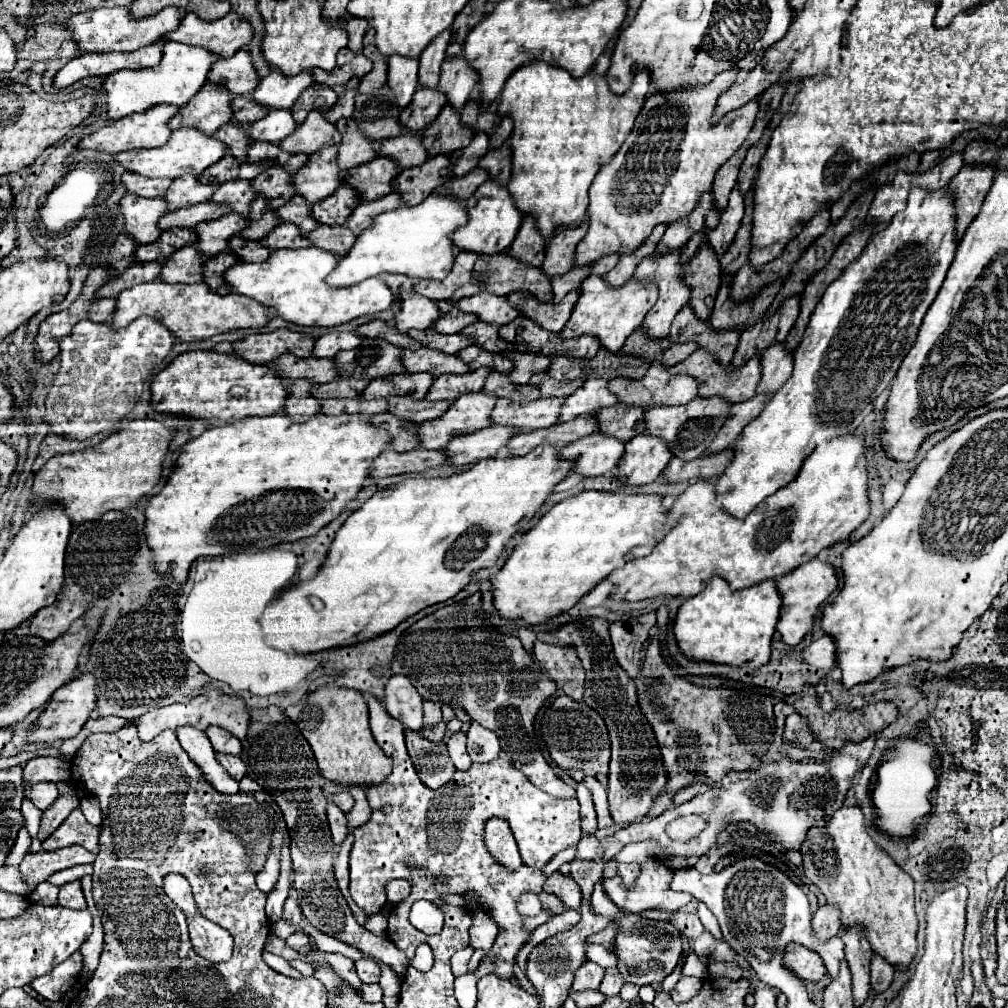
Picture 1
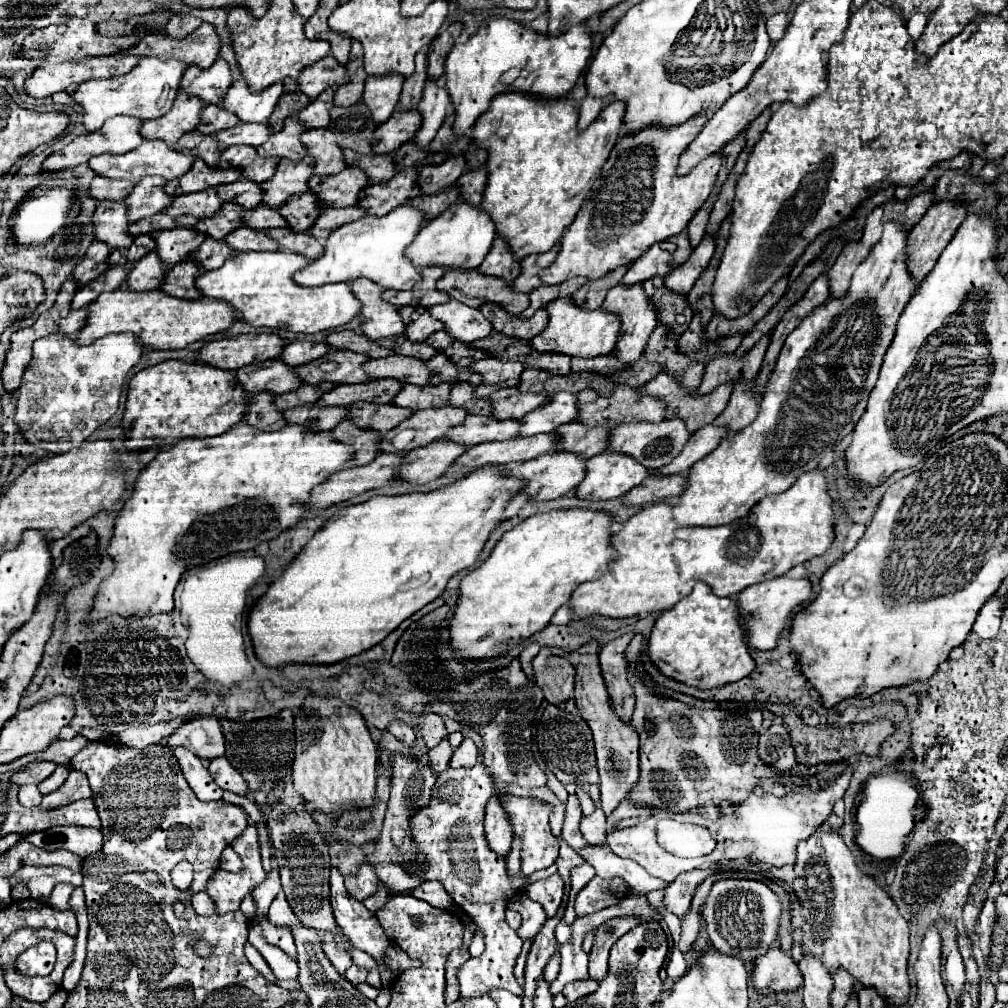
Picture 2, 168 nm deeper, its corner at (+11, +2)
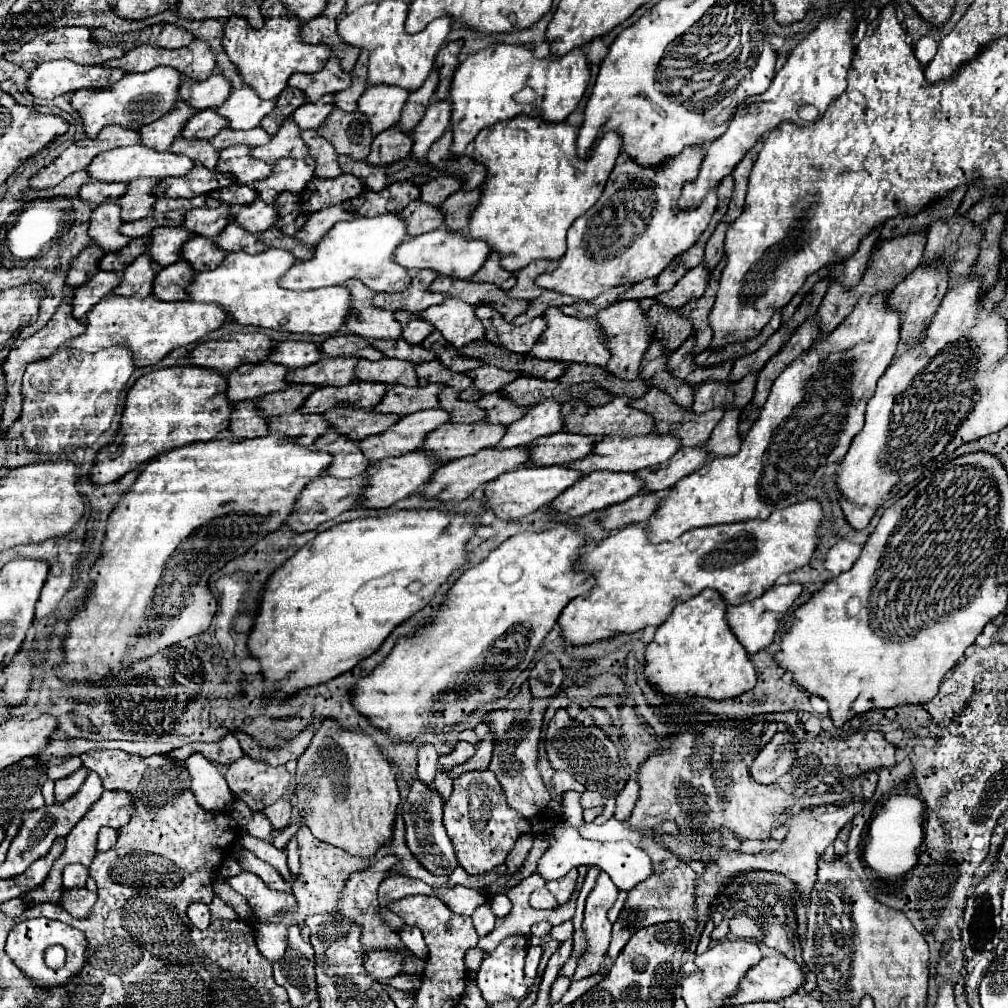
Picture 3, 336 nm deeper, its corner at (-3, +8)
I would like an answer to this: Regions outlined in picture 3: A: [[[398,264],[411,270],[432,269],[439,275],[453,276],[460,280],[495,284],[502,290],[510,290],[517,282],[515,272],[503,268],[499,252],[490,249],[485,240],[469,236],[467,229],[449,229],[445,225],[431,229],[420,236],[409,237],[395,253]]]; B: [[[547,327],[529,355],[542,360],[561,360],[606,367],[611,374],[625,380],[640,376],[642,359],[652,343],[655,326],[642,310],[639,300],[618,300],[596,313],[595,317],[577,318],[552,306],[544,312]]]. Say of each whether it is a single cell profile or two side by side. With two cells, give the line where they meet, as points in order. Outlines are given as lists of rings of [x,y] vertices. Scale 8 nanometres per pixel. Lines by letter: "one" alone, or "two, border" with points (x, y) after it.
A: two, border (493, 251), (482, 265), (471, 278)
B: two, border (595, 317), (606, 336), (606, 344), (610, 352), (605, 366)

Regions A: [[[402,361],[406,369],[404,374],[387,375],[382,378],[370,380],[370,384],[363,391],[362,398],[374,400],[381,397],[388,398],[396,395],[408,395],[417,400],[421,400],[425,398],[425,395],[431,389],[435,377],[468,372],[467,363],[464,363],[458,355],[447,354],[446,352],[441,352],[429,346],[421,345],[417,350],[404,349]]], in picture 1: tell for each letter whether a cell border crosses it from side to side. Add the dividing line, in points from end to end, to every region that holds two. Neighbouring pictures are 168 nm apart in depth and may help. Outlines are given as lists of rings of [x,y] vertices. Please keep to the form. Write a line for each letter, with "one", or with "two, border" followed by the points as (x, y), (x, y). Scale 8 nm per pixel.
A: two, border (406, 371), (427, 371), (435, 376)

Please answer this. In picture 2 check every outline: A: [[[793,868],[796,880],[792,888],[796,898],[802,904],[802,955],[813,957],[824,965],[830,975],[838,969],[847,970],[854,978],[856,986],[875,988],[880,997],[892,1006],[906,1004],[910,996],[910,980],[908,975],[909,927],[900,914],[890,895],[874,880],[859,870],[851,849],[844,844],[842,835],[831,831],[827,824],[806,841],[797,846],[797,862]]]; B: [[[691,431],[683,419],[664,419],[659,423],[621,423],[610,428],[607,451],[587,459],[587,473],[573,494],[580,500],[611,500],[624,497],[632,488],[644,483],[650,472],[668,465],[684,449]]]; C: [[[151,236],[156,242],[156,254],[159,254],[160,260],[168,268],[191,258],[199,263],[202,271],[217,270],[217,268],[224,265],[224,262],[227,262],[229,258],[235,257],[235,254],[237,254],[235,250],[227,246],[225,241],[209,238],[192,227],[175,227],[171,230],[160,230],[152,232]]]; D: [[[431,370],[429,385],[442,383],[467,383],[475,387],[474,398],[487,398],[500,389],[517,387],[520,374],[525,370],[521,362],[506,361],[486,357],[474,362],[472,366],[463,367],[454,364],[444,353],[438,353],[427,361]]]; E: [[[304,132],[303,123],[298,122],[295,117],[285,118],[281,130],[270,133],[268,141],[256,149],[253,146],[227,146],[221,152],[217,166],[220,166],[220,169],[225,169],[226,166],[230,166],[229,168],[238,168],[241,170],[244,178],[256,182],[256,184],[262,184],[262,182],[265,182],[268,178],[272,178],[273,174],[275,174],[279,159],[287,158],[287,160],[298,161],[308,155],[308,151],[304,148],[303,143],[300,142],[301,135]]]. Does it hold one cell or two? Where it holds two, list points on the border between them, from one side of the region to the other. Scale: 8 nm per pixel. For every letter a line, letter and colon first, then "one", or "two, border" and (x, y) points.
A: one
B: two, border (606, 451), (629, 454), (650, 471)
C: two, border (206, 236), (198, 247), (190, 257)
D: two, border (468, 369), (477, 373), (481, 378), (481, 382), (474, 386)
E: two, border (256, 149), (255, 151), (259, 155), (279, 158)

